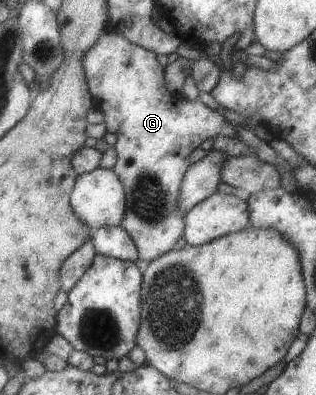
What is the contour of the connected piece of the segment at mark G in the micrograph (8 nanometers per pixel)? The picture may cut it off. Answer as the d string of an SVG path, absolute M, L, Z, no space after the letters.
M106 31L97 41L97 44L84 56L83 68L86 74L86 81L88 89L90 90L94 107L99 109L105 114L105 122L107 124L107 132L113 133L117 137L116 145L114 146L117 151L117 164L113 168L117 178L122 182L124 191L126 192L126 213L124 219L121 221L120 226L129 233L131 240L134 242L138 252L137 264L143 270L151 261L157 257L174 250L175 244L179 237L184 235L184 215L178 209L178 194L180 191L181 183L184 181L185 173L189 170L191 165L189 156L196 149L199 148L202 142L210 138L217 138L218 136L226 136L229 138L236 138L236 132L231 122L227 121L217 111L212 111L209 107L203 105L198 100L189 102L184 93L171 92L167 88L165 69L161 63L157 61L157 54L148 51L143 47L136 44L131 44L123 35Z

